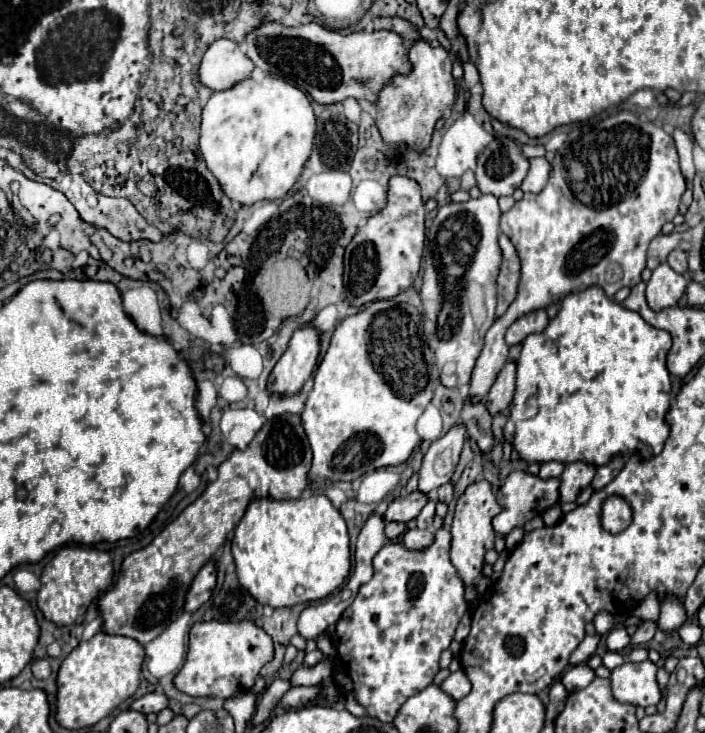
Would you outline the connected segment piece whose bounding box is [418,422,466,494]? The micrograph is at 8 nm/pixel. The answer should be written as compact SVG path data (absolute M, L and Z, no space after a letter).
M458 422L442 438L430 444L420 468L420 482L418 482L420 492L430 494L432 490L450 482L464 440L466 440L466 428L464 422Z

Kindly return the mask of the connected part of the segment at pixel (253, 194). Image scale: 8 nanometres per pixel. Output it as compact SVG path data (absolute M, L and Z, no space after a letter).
M274 76L262 80L246 78L224 92L214 92L202 110L199 149L210 172L218 178L224 194L230 200L252 206L260 200L276 200L286 196L300 176L304 162L312 154L316 136L316 117L308 94L290 82Z

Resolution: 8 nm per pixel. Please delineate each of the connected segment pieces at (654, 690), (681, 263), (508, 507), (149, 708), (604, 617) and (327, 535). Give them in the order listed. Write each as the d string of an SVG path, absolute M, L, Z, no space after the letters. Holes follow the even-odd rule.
M626 662L612 670L612 696L624 704L632 706L656 706L662 698L656 682L656 664L646 662Z
M672 250L670 254L668 254L668 260L666 260L676 272L680 272L680 274L684 274L686 272L686 266L688 266L688 256L686 256L686 252L682 252L682 250Z
M514 470L506 476L504 484L496 492L496 500L502 506L502 512L492 518L492 526L498 534L508 534L510 530L524 526L538 514L544 514L546 508L552 508L560 502L560 478L540 478L524 470Z
M150 692L138 700L132 702L130 710L142 712L142 714L150 714L150 712L160 712L168 706L168 698L162 692Z
M598 612L596 618L594 618L594 626L596 626L598 634L606 636L614 628L614 618L608 612Z
M312 494L308 498L296 500L262 498L252 502L236 528L236 536L232 540L232 556L240 584L252 594L256 602L272 608L290 608L294 604L326 598L336 588L340 588L351 573L350 538L346 522L324 494ZM298 586L304 588L302 596L296 594Z

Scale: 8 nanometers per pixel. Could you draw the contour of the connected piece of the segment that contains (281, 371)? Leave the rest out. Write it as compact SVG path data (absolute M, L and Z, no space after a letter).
M312 326L294 332L288 350L268 376L268 392L278 396L294 396L304 382L312 376L314 364L320 354L318 332Z

